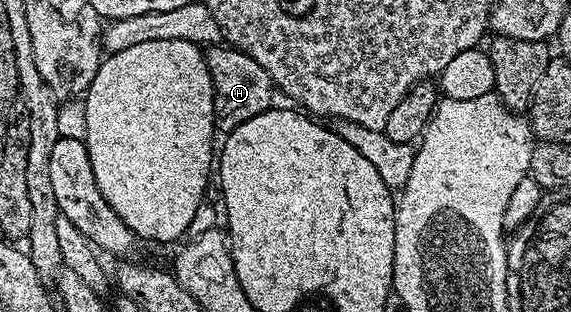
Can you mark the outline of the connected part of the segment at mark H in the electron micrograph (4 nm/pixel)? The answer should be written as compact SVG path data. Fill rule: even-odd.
M214 44L205 51L208 72L214 85L214 117L219 131L229 132L240 128L244 120L260 116L260 112L270 110L276 87L268 72L250 55L229 44Z

